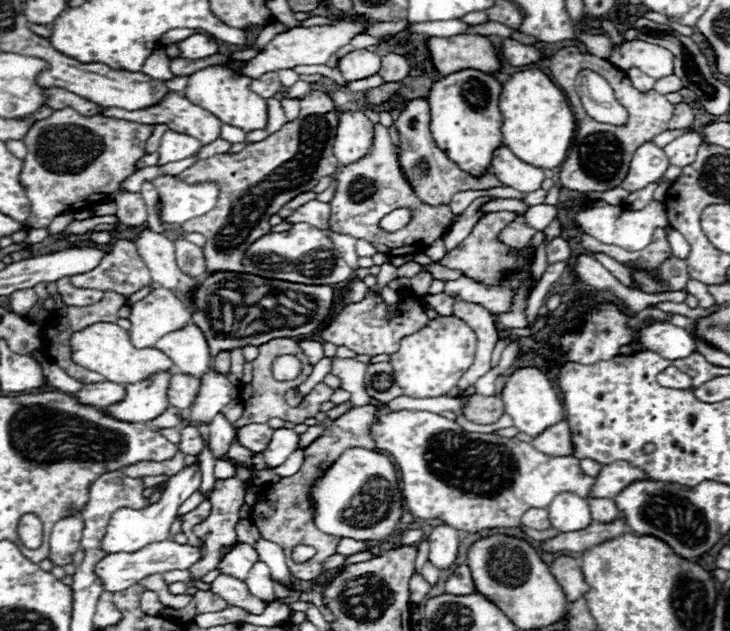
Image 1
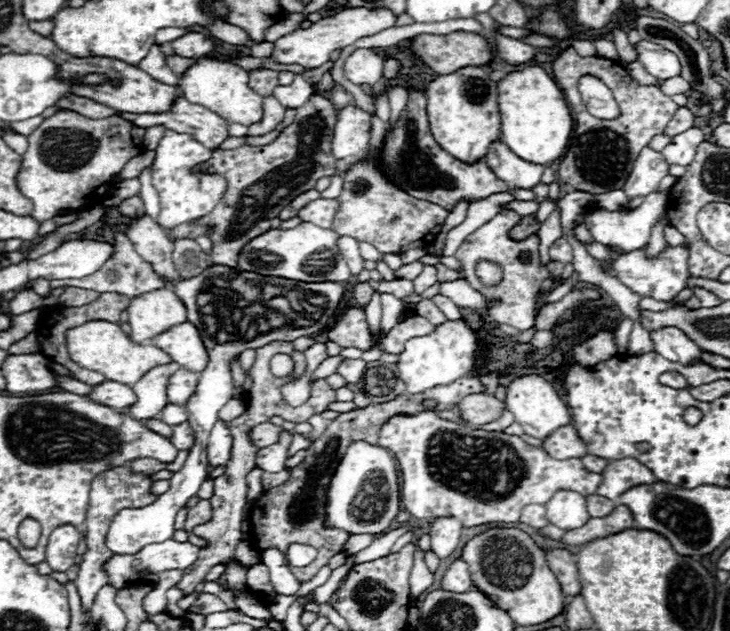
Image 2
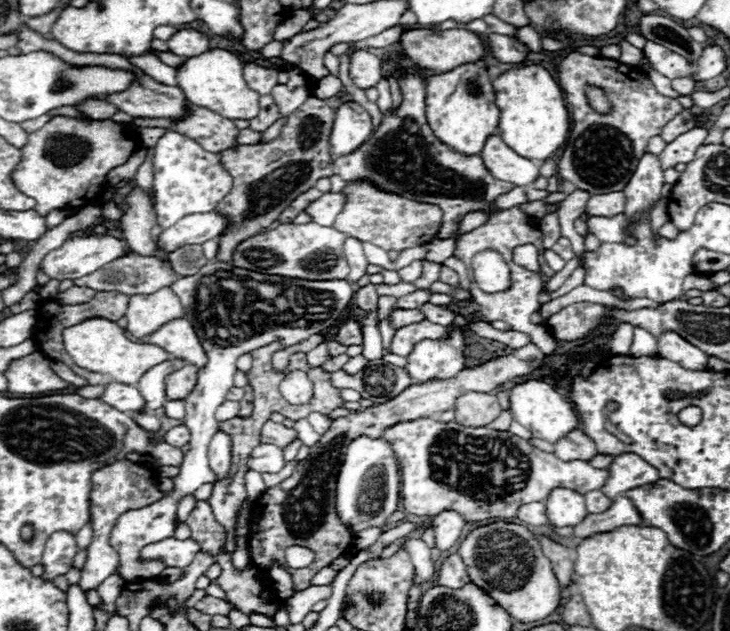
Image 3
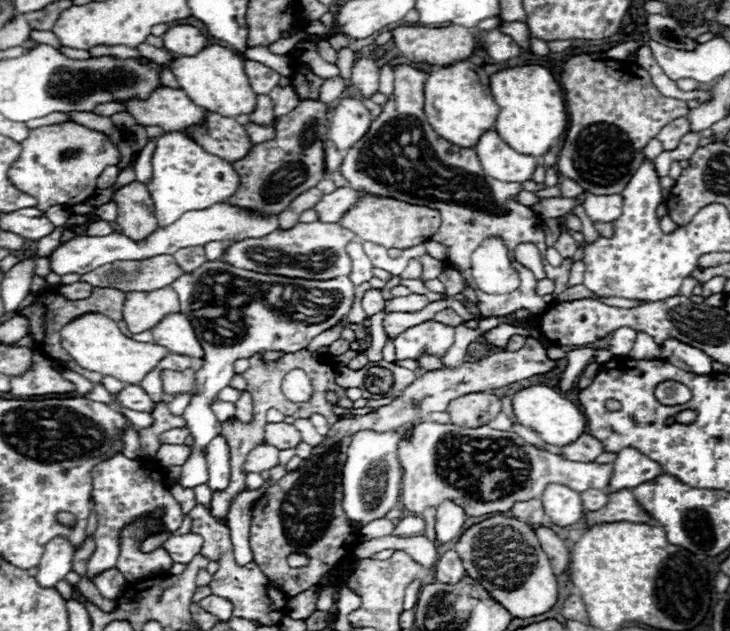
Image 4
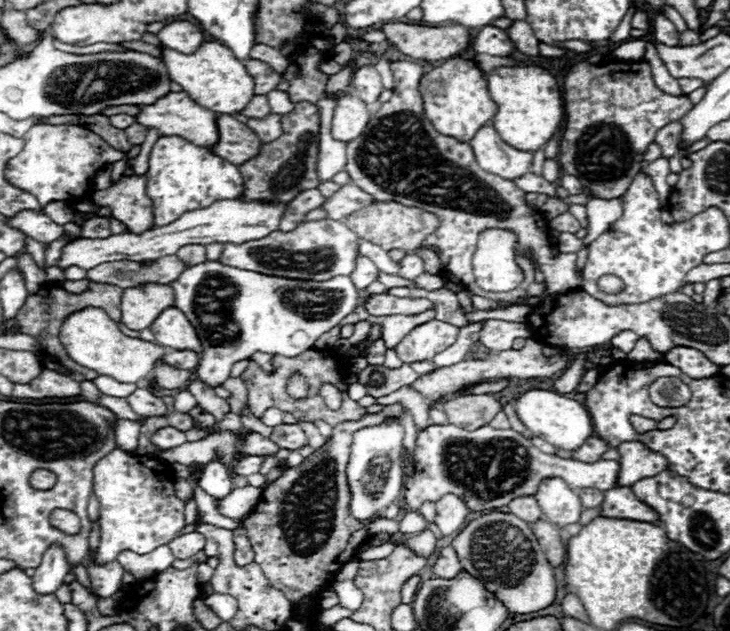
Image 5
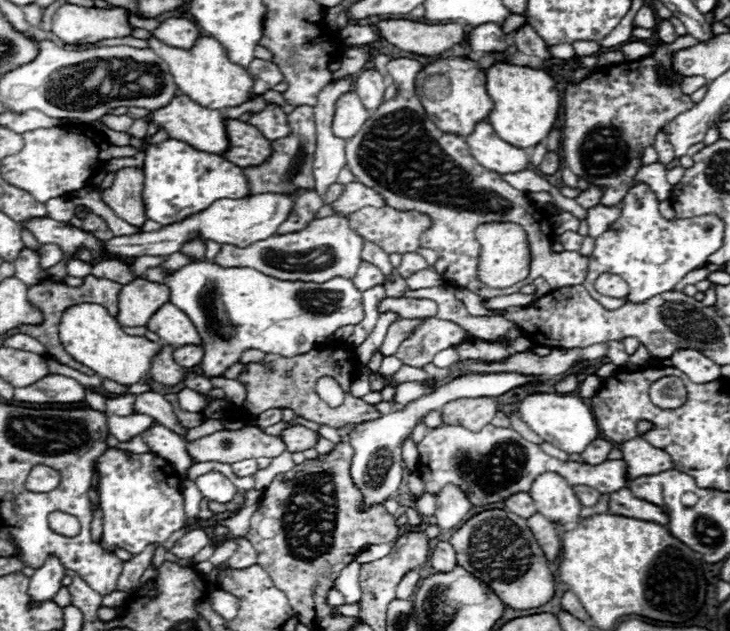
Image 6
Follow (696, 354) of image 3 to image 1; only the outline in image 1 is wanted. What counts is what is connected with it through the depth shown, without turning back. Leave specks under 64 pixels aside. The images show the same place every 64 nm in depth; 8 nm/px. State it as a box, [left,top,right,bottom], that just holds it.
[640,322,696,360]

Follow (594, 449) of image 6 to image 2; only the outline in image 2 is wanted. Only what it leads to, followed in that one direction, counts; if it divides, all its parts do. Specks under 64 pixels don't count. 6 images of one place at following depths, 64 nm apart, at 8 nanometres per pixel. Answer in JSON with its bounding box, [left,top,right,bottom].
[544,424,588,460]

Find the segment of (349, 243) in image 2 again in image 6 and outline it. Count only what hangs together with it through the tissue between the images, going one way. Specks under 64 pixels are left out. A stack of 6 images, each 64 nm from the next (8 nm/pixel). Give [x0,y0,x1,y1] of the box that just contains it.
[352,262,386,292]

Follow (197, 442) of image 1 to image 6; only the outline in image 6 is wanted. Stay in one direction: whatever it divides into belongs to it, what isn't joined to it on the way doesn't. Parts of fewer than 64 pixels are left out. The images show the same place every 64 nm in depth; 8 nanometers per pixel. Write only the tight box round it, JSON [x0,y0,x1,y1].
[142,426,194,476]

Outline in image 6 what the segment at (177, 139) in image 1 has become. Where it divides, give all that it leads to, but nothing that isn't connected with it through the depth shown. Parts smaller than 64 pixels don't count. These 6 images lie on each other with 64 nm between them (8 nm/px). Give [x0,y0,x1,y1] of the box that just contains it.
[142,138,250,226]

